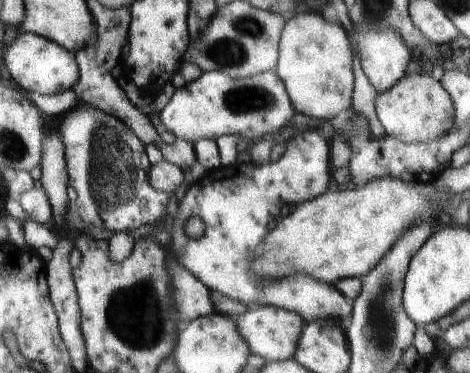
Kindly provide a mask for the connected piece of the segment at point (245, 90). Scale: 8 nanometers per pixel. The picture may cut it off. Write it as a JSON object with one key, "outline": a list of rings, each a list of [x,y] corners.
{"outline":[[[275,70],[245,78],[206,71],[202,78],[177,89],[171,101],[159,112],[159,117],[170,132],[194,144],[204,139],[218,140],[224,134],[260,140],[286,128],[294,116],[292,105],[287,87]]]}

